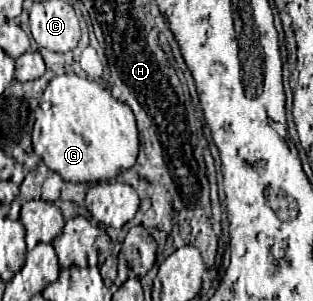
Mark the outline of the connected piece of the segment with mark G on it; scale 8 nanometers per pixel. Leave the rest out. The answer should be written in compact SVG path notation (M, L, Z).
M70 72L48 82L34 122L32 144L44 164L66 182L98 182L116 178L134 166L138 156L138 130L128 104L112 98L98 82Z

